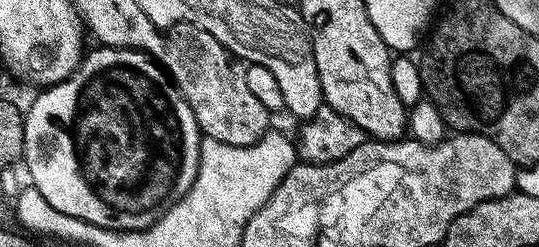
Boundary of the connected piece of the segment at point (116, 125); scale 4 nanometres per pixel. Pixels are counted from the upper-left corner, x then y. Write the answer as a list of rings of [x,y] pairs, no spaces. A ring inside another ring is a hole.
[[[95,47],[70,77],[46,86],[40,93],[25,109],[23,161],[30,184],[45,195],[49,207],[57,207],[76,222],[83,221],[84,226],[138,231],[158,221],[168,206],[193,187],[199,174],[199,124],[175,82],[147,54],[135,49]]]

